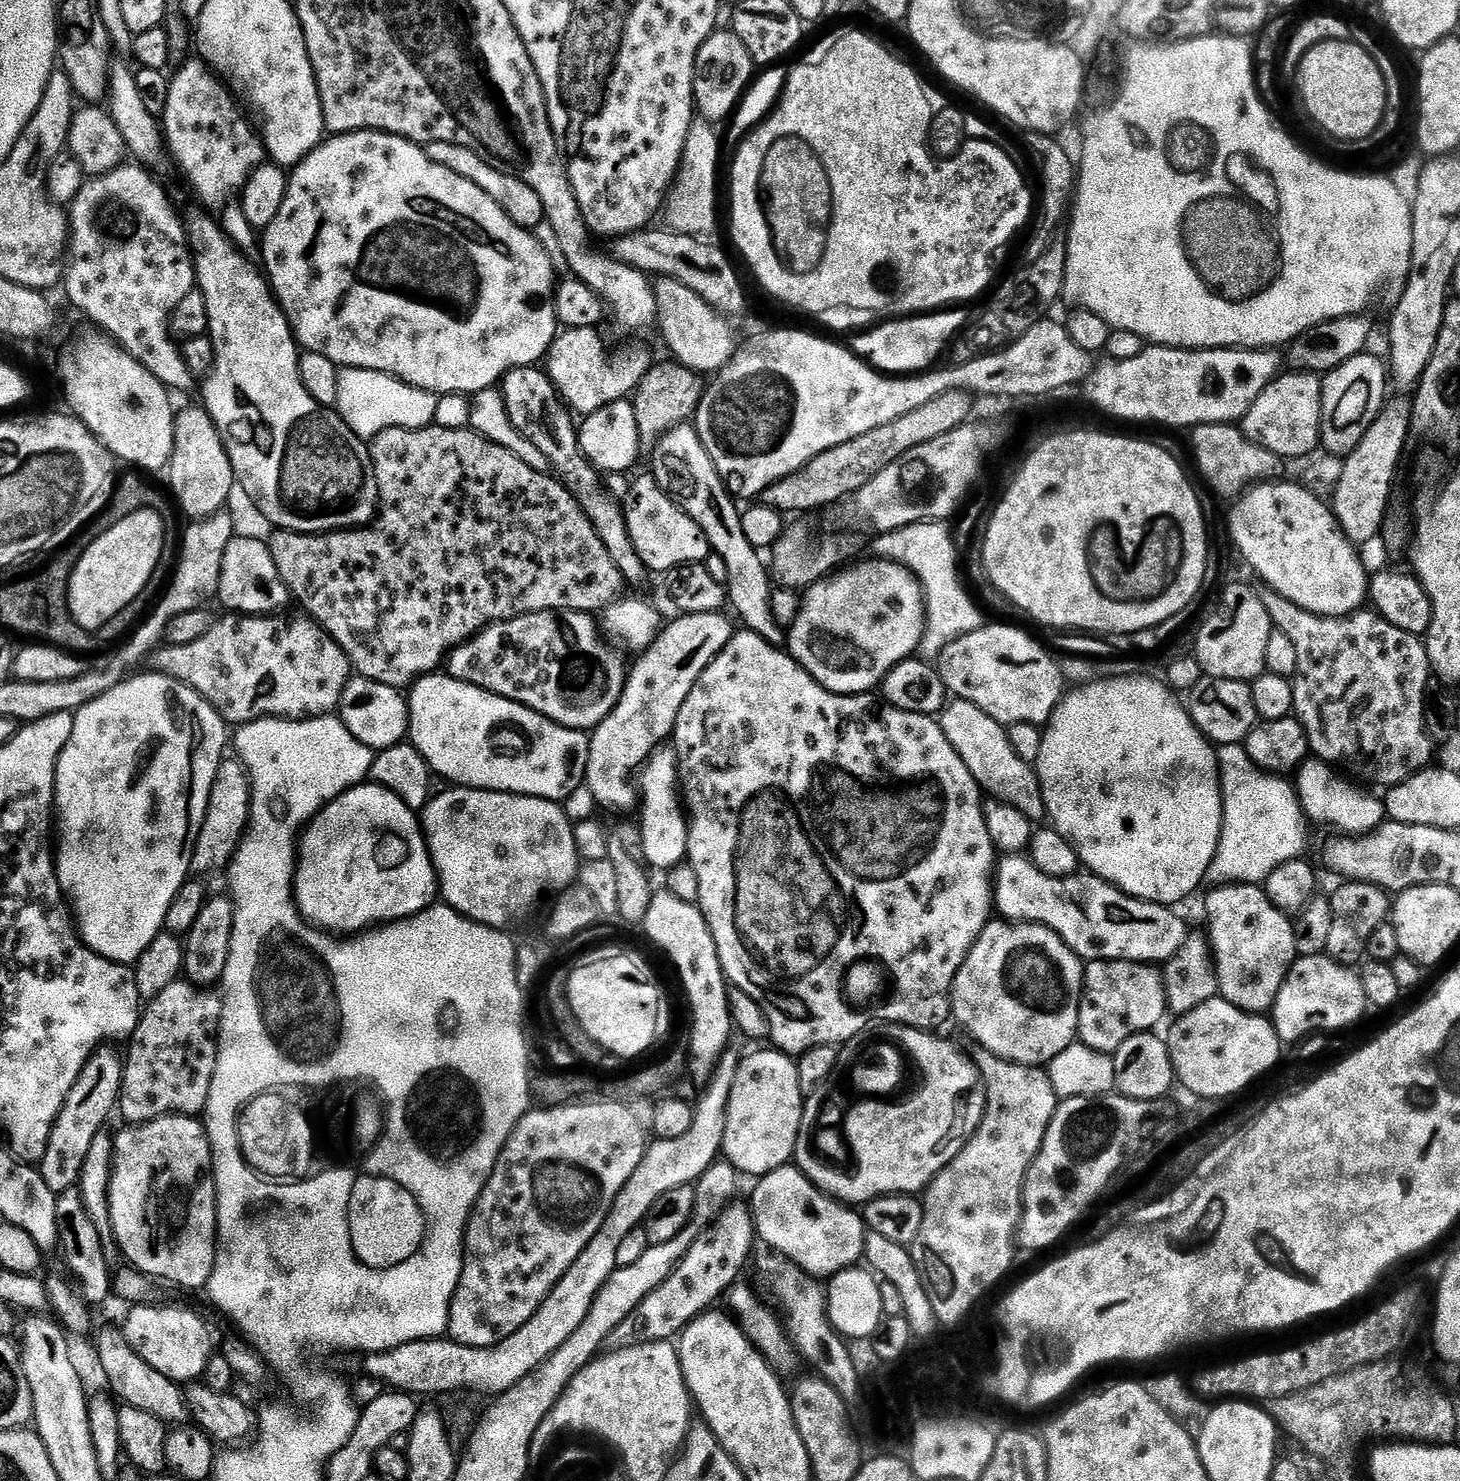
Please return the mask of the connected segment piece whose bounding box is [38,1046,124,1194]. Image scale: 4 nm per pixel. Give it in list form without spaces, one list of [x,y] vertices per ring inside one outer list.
[[[101,1046],[93,1052],[78,1074],[70,1094],[66,1094],[58,1118],[52,1123],[46,1154],[38,1162],[38,1167],[46,1186],[50,1186],[50,1190],[57,1194],[73,1191],[77,1187],[76,1183],[80,1180],[100,1127],[107,1122],[111,1112],[117,1111],[124,1065],[121,1053],[116,1053],[112,1048],[115,1047]]]

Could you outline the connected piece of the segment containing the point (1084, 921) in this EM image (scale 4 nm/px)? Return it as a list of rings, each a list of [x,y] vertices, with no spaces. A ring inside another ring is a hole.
[[[1008,854],[994,868],[994,908],[1000,912],[1005,921],[1023,922],[1025,924],[1041,924],[1057,932],[1081,960],[1133,960],[1136,964],[1163,965],[1164,961],[1184,945],[1190,935],[1190,929],[1184,925],[1179,911],[1162,904],[1151,904],[1148,900],[1136,900],[1106,884],[1098,876],[1077,874],[1067,876],[1065,880],[1050,878],[1034,866],[1027,855]]]

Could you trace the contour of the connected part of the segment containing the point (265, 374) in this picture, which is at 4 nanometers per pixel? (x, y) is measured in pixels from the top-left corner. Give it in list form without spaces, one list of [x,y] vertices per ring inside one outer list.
[[[196,216],[186,224],[188,234],[188,247],[192,250],[192,262],[196,265],[196,288],[206,300],[206,314],[208,315],[207,337],[212,342],[212,366],[203,381],[204,400],[202,406],[210,414],[214,426],[224,443],[226,454],[230,458],[232,473],[236,475],[236,484],[244,487],[244,492],[256,503],[256,508],[269,520],[276,530],[285,532],[310,532],[319,534],[321,532],[343,532],[353,528],[363,528],[371,525],[378,515],[380,507],[380,495],[378,494],[378,482],[374,474],[372,465],[372,454],[369,445],[360,437],[355,436],[346,426],[346,422],[335,411],[320,407],[310,394],[306,394],[306,386],[302,386],[300,375],[298,374],[298,362],[300,352],[296,337],[292,335],[292,327],[284,317],[284,312],[276,302],[276,297],[272,295],[270,286],[259,271],[255,272],[251,268],[251,261],[241,255],[236,247],[230,242],[230,238],[225,234],[223,228],[215,219],[208,216]]]

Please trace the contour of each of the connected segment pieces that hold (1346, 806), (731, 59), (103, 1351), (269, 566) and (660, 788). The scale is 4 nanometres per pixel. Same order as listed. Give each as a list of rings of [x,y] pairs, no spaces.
[[[1309,758],[1303,761],[1294,773],[1294,787],[1305,817],[1313,825],[1321,824],[1324,828],[1333,828],[1336,831],[1333,833],[1341,837],[1361,838],[1375,832],[1381,824],[1385,823],[1383,799],[1379,795],[1376,797],[1363,792],[1368,790],[1361,787],[1359,783],[1345,778],[1333,765],[1326,764],[1322,760]]]
[[[731,30],[713,32],[712,37],[702,46],[702,50],[698,50],[694,70],[692,94],[699,115],[705,116],[711,122],[724,119],[727,121],[753,79],[752,68],[754,69],[752,55],[746,50],[744,43],[736,37],[735,32]]]
[[[108,1328],[100,1336],[100,1368],[112,1387],[111,1395],[121,1405],[129,1404],[138,1410],[144,1410],[165,1426],[180,1426],[189,1419],[188,1405],[184,1403],[185,1389],[177,1381],[167,1380],[165,1376],[158,1374],[158,1370],[154,1370],[124,1343],[117,1329],[115,1332],[114,1329]]]
[[[233,535],[226,546],[226,554],[222,558],[222,578],[218,600],[225,604],[232,614],[246,616],[266,616],[280,614],[290,604],[290,593],[278,574],[278,566],[274,566],[274,558],[270,554],[267,543],[252,536]]]
[[[660,746],[645,759],[638,772],[638,809],[640,808],[640,848],[644,851],[643,859],[656,868],[671,870],[676,865],[683,865],[688,855],[688,826],[685,809],[682,807],[682,792],[678,787],[680,770],[676,763],[676,749],[672,746]]]

